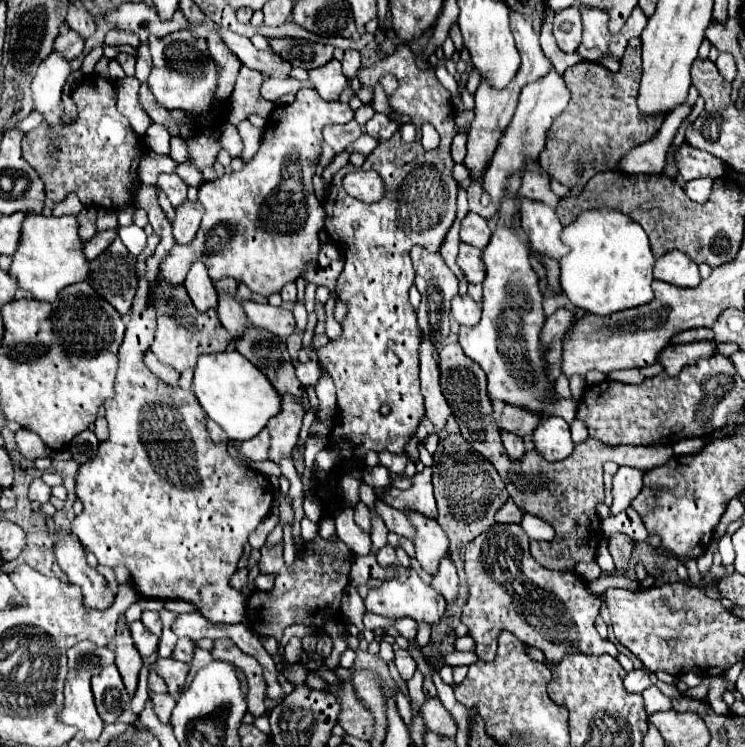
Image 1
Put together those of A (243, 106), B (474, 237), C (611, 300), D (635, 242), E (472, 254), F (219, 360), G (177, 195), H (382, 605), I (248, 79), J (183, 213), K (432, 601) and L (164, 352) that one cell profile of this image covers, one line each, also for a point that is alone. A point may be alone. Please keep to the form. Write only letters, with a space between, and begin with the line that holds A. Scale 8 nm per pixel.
A I
B
C D
E
F
G
H K
J
L

